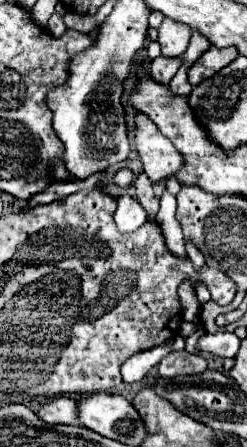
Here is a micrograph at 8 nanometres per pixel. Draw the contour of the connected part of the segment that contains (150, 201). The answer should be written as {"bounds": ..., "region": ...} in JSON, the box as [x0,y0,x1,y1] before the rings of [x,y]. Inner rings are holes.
{"bounds":[134,174,160,220],"region":[[[140,174],[140,176],[136,178],[134,186],[136,186],[136,198],[138,198],[138,202],[140,202],[140,204],[144,206],[144,210],[148,212],[148,218],[154,220],[154,218],[156,218],[156,212],[158,212],[160,200],[156,198],[156,194],[154,194],[154,190],[152,190],[152,184],[150,184],[150,180],[146,178],[146,174]]]}

